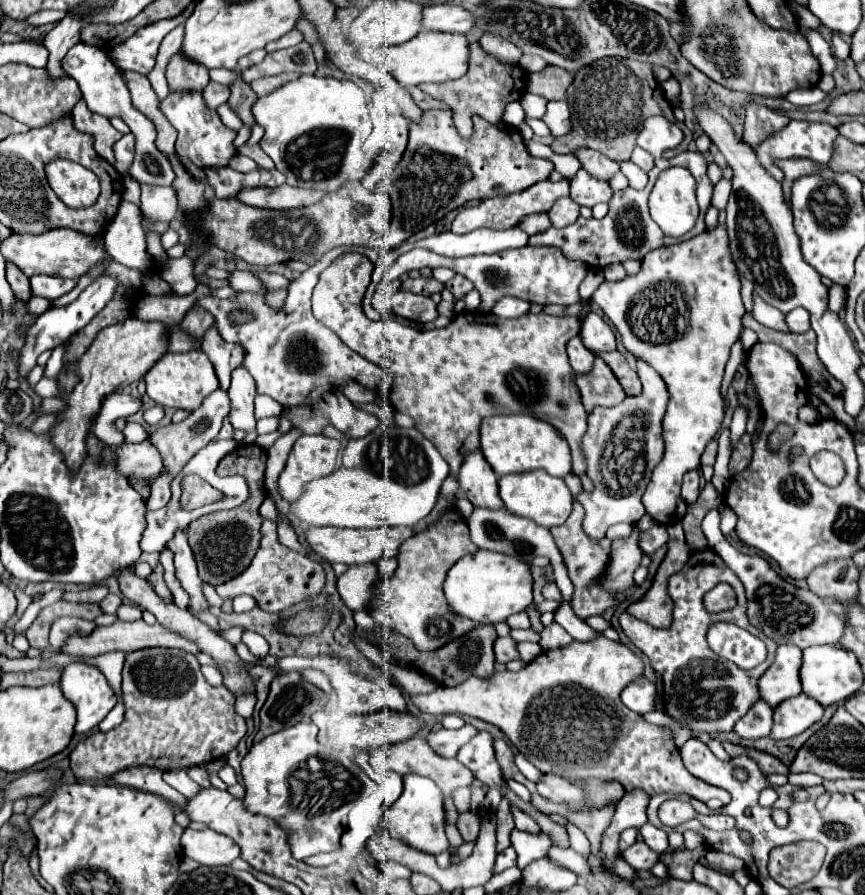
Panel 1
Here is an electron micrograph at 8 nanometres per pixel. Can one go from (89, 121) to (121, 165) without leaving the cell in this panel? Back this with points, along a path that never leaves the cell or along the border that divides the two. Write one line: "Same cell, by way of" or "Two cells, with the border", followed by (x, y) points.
Two cells, with the border (113, 164), (113, 162), (115, 161), (115, 157), (113, 154), (114, 143), (116, 143), (116, 141), (119, 141), (123, 137), (123, 134)

